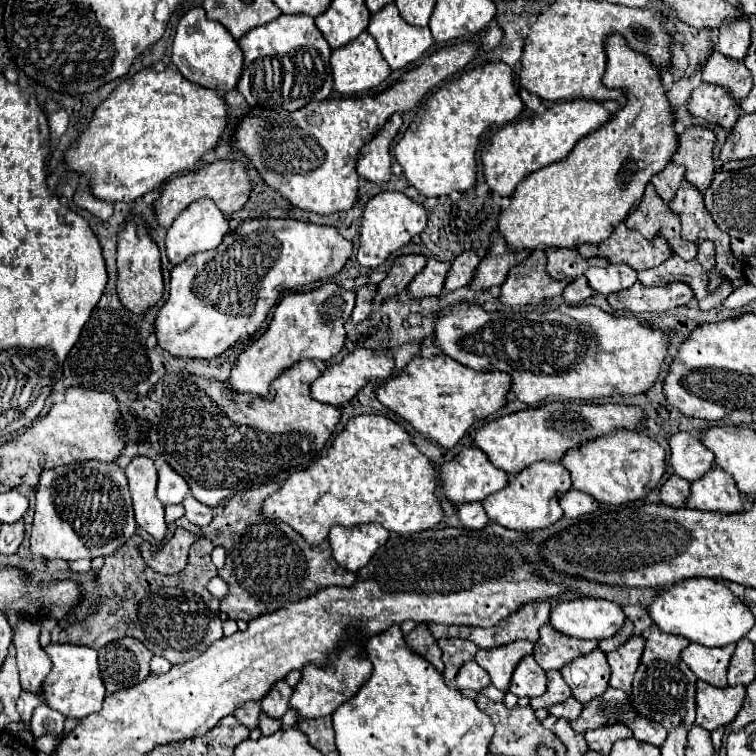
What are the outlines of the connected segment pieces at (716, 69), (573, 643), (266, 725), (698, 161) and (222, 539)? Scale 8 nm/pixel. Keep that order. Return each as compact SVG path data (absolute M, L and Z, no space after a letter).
M717 50L705 62L701 70L701 80L725 88L733 96L735 104L739 104L751 92L753 86L747 66L743 62L721 56Z
M545 624L541 628L541 638L535 644L533 658L537 660L543 670L561 670L565 664L573 662L575 658L589 654L593 648L597 648L599 642L595 640L579 640L571 636L563 636L551 628L551 624Z
M265 712L261 714L261 722L259 722L259 728L261 728L263 736L269 736L269 734L277 732L277 730L279 730L279 726L281 726L281 720L273 720L273 718L267 718L267 716L265 716Z
M699 126L685 128L679 136L677 152L671 158L671 162L685 166L685 178L699 192L705 192L713 180L713 144L715 134L711 130Z
M265 484L255 490L243 490L233 496L225 508L205 526L201 532L213 544L219 544L227 552L223 570L217 574L229 584L229 594L221 600L221 612L231 620L253 620L261 614L279 610L279 604L289 600L297 602L301 596L311 596L323 586L351 586L355 572L341 568L333 556L329 542L319 546L305 544L305 540L281 520L263 516L261 506L279 484Z

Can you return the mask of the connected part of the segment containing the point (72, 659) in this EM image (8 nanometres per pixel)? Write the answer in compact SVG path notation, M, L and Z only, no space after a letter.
M49 644L45 652L53 662L53 670L49 672L41 688L45 704L61 712L65 718L85 718L93 712L99 712L105 698L105 686L97 664L97 652L87 646L75 644Z

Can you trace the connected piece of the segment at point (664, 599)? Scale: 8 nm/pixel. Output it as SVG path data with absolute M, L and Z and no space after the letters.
M691 578L661 590L649 606L651 620L667 634L683 636L701 646L727 646L747 636L755 618L747 604L739 600L723 582L711 578Z

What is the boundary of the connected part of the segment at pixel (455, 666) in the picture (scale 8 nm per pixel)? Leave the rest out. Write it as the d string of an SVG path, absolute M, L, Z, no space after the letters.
M441 638L439 648L443 650L443 662L445 662L443 678L447 684L453 684L459 668L465 662L473 660L475 652L479 650L471 640L461 640L461 638Z

